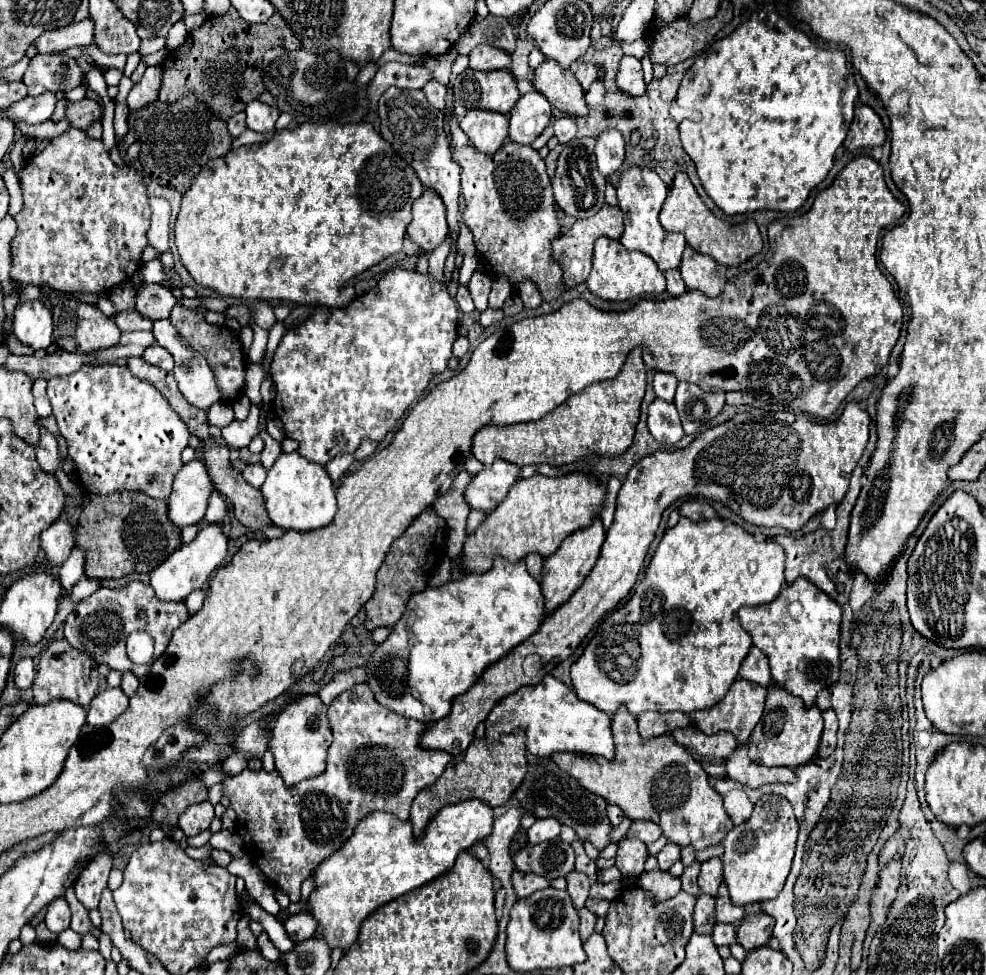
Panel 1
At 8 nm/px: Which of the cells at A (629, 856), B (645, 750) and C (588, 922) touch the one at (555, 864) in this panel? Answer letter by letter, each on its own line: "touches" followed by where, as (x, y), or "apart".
A: apart
B: apart
C: apart

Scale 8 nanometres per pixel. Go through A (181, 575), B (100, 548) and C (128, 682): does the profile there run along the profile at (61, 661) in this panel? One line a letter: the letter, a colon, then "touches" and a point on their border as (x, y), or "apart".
A: apart
B: apart
C: apart

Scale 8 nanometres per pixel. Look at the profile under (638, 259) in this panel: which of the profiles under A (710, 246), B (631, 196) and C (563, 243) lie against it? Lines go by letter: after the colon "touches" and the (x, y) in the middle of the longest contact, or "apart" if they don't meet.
A: apart
B: touches (642, 252)
C: touches (592, 252)

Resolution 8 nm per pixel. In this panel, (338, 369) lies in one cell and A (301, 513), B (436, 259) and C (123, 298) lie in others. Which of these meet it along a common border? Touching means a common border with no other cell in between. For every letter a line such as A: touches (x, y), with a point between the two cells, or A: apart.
A: touches (308, 460)
B: touches (434, 276)
C: apart

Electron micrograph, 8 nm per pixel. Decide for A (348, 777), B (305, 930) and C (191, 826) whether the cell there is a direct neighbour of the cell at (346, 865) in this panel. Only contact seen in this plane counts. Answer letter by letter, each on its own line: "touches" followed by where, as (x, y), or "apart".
A: touches (354, 833)
B: touches (317, 922)
C: apart

